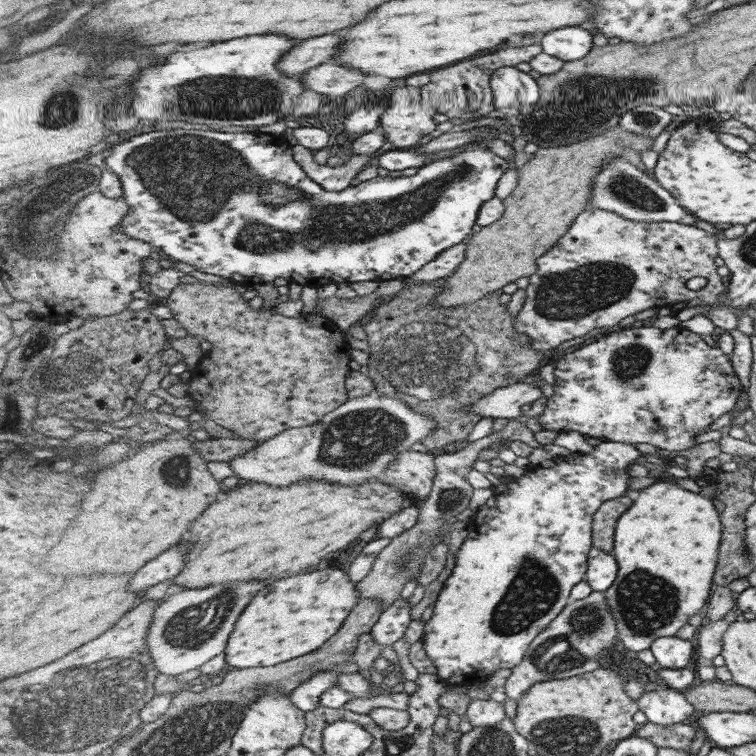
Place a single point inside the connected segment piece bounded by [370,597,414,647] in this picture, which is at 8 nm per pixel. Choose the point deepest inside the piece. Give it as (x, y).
(395, 619)

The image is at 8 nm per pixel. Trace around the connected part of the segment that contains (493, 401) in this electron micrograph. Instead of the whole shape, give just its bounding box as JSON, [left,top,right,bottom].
[467,381,543,419]

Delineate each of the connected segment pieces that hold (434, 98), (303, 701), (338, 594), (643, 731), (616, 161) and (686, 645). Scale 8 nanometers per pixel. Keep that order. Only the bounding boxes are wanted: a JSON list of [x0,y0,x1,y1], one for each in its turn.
[[421,42,543,121],[291,670,339,712],[226,567,360,669],[636,721,697,750],[589,156,698,226],[650,635,693,669]]

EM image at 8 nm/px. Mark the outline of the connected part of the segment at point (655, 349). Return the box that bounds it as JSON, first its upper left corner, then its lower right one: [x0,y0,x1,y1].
[539,325,744,452]

